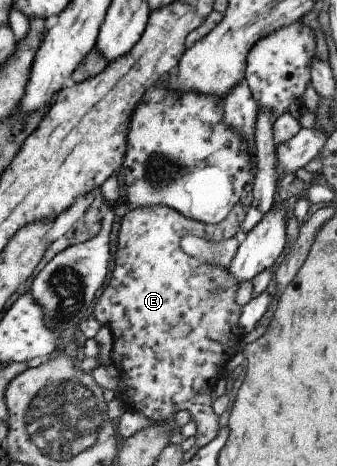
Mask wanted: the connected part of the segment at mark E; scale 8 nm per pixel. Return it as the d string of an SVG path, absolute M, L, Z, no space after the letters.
M236 203L231 211L216 224L204 224L195 220L187 219L180 213L173 211L173 209L165 206L151 206L148 208L133 208L123 214L120 219L119 229L117 232L117 241L115 245L115 253L113 253L113 267L111 267L111 275L107 279L107 285L103 287L101 295L97 297L97 301L93 305L93 317L101 326L109 328L112 335L112 348L110 351L110 361L117 368L117 378L125 385L125 392L116 398L119 399L125 411L140 411L145 417L148 417L153 423L170 423L170 419L178 410L185 409L190 413L190 420L196 426L196 431L190 443L195 445L197 449L209 443L215 436L219 435L219 425L217 424L218 417L211 410L212 399L209 392L215 382L221 379L222 371L226 371L230 366L227 364L229 357L233 357L235 353L241 351L239 348L239 341L245 335L245 331L240 327L238 319L241 313L242 304L238 301L235 293L238 288L238 283L235 278L232 278L228 271L221 269L221 267L211 267L203 265L197 258L193 258L186 253L180 251L179 240L184 235L194 235L195 237L203 238L208 242L220 242L227 238L233 238L238 235L240 223L245 217L247 207Z

